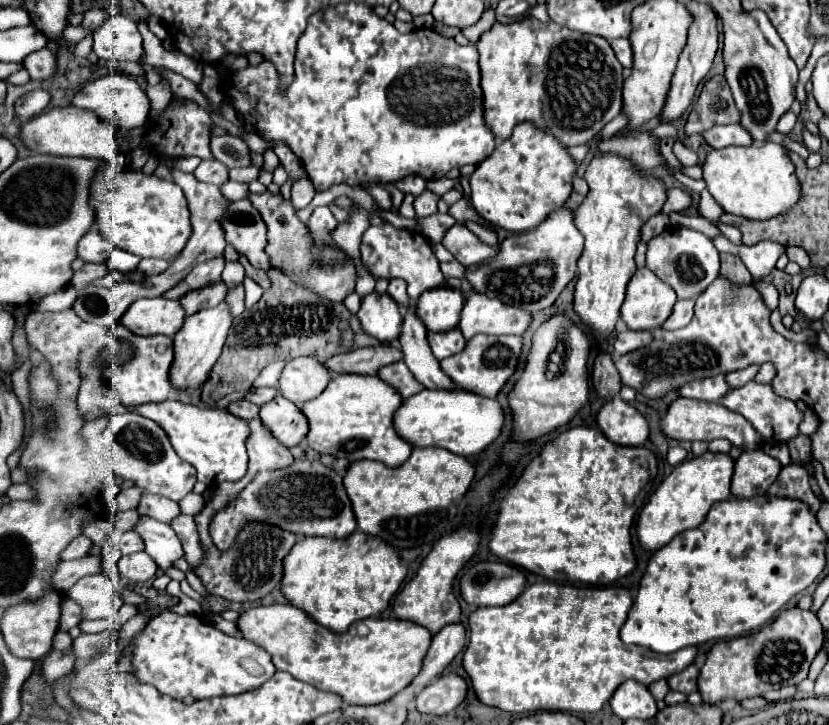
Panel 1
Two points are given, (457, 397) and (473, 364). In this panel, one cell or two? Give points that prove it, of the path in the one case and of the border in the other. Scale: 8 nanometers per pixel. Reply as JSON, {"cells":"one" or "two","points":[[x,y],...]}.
{"cells":"two","points":[[455,386],[468,389],[470,392],[480,394],[480,396],[487,396],[490,398],[496,397]]}

